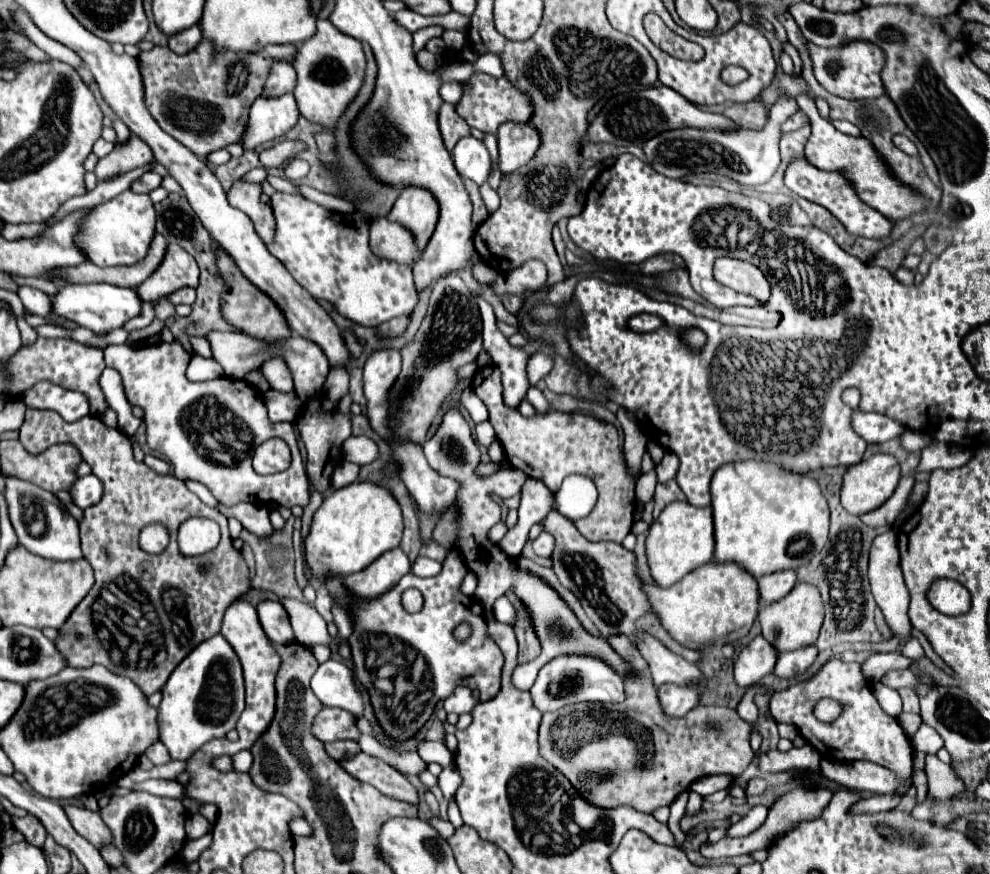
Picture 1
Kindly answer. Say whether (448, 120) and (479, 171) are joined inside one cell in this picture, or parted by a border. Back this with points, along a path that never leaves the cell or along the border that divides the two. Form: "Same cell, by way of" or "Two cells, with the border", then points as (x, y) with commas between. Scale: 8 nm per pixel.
Two cells, with the border (451, 153), (453, 151), (453, 148), (457, 145), (457, 142), (459, 142), (461, 138), (470, 135)

